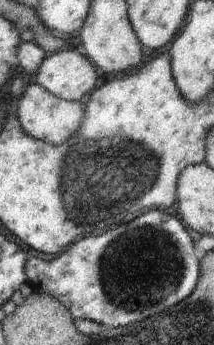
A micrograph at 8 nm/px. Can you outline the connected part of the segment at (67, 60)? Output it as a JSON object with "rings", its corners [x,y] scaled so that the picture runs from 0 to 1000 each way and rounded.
{"rings":[[[360,142],[294,145],[220,165],[168,238],[276,284],[364,293],[435,255],[444,203],[360,157]]]}

